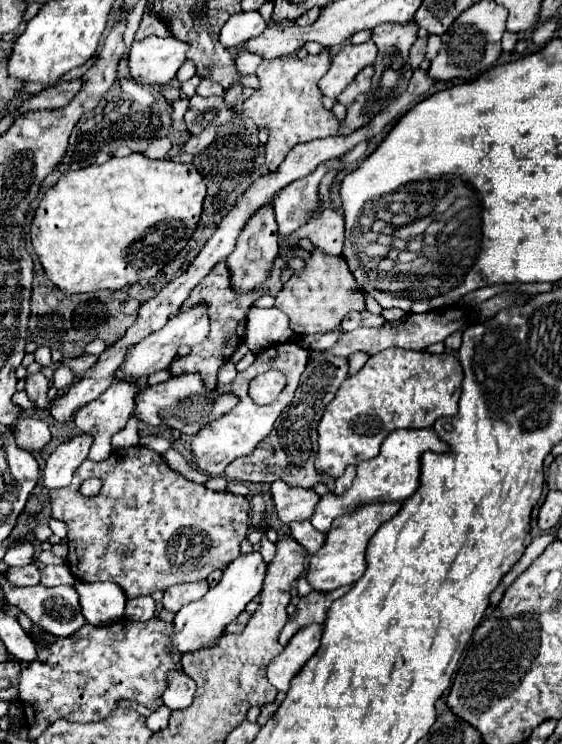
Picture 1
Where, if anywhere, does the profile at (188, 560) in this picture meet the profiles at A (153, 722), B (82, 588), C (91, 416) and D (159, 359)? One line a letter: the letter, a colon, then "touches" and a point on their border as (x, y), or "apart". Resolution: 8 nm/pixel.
A: apart
B: touches (106, 581)
C: touches (100, 460)
D: apart

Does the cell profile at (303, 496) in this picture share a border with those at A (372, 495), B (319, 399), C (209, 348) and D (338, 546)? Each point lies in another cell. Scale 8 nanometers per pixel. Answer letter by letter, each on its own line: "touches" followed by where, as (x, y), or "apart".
A: touches (314, 508)
B: touches (288, 484)
C: apart
D: apart

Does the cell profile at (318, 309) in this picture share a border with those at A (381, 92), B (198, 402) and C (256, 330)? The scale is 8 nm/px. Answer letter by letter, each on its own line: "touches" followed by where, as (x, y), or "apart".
A: apart
B: apart
C: touches (288, 319)

